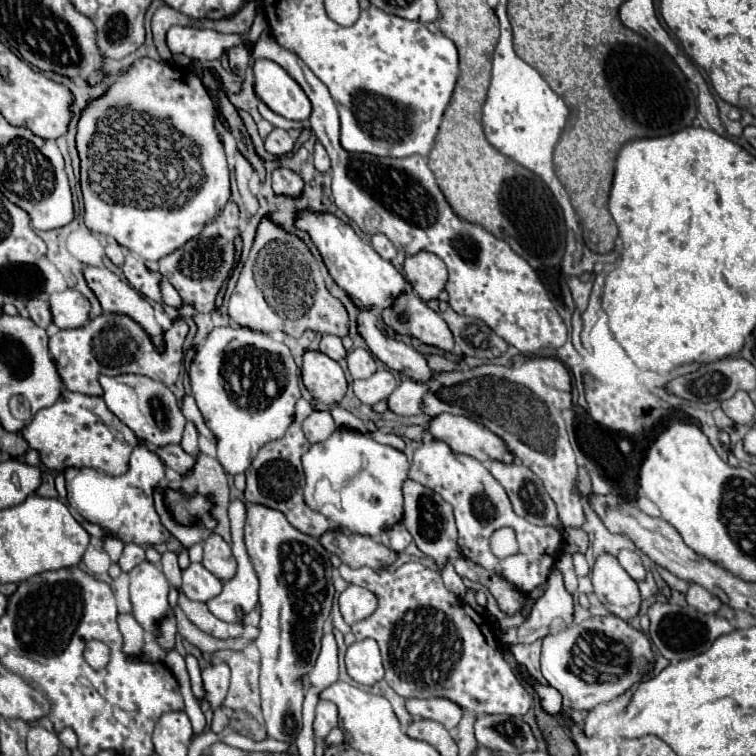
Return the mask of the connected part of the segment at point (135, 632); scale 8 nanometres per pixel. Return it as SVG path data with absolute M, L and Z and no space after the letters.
M121 616L117 618L119 630L123 634L123 650L129 658L137 658L141 654L141 644L143 644L143 630L139 622L133 616Z

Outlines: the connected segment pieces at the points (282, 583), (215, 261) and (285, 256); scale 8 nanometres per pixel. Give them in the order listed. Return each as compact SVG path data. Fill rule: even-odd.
M247 504L245 548L259 578L259 636L261 706L269 738L295 742L301 732L301 704L305 678L313 670L323 638L323 624L333 606L333 566L329 552L313 536L293 528L283 512L261 504Z
M231 200L225 204L221 216L207 224L203 232L189 240L185 246L177 248L175 252L163 256L159 260L159 272L173 284L185 304L191 304L197 312L211 312L215 308L215 298L229 278L229 272L235 264L235 236L239 234L239 208Z
M263 216L257 226L253 248L243 266L235 292L231 294L231 300L229 300L229 316L245 328L259 330L259 332L281 330L293 338L299 338L305 330L313 330L317 334L335 334L339 338L349 334L349 314L345 306L335 296L331 296L331 292L325 288L319 264L313 258L307 244L295 234L289 234L279 224L275 224L269 216Z

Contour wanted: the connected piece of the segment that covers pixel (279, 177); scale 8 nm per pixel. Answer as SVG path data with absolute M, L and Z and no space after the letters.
M277 168L273 172L273 192L277 196L287 196L287 198L301 198L303 196L305 182L303 178L289 170L289 168Z

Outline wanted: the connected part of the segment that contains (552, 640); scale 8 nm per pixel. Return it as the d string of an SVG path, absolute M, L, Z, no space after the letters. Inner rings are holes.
M613 614L571 624L563 632L543 638L541 672L545 680L563 694L563 706L571 710L593 710L621 696L651 672L653 664L655 656L647 636Z

